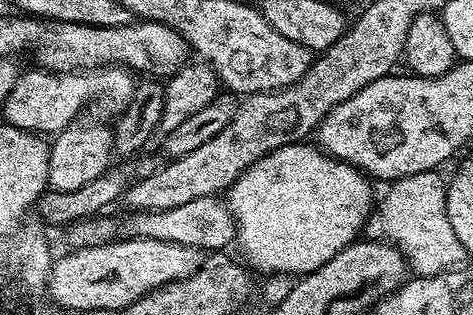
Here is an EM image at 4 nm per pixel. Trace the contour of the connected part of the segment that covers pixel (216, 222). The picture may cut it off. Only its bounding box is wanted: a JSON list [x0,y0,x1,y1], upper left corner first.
[120,194,235,252]

